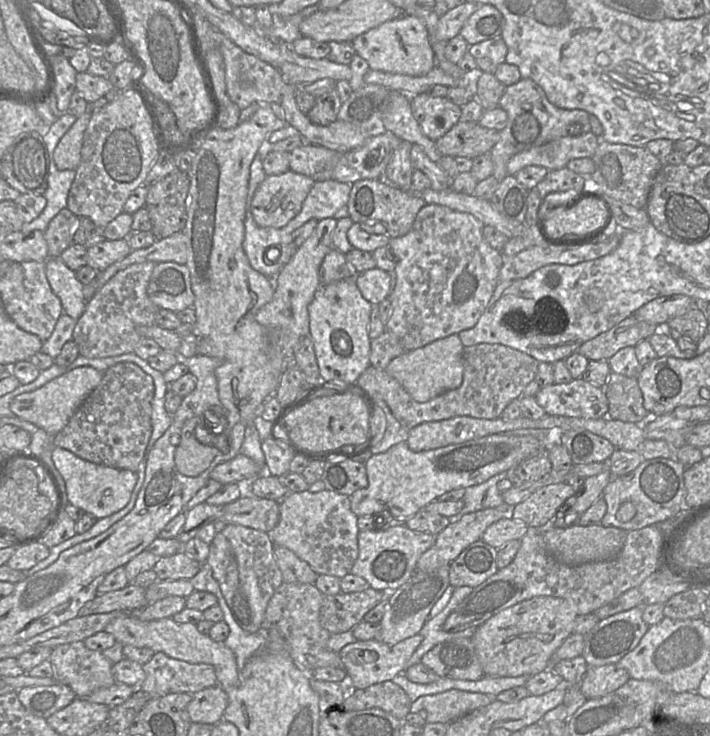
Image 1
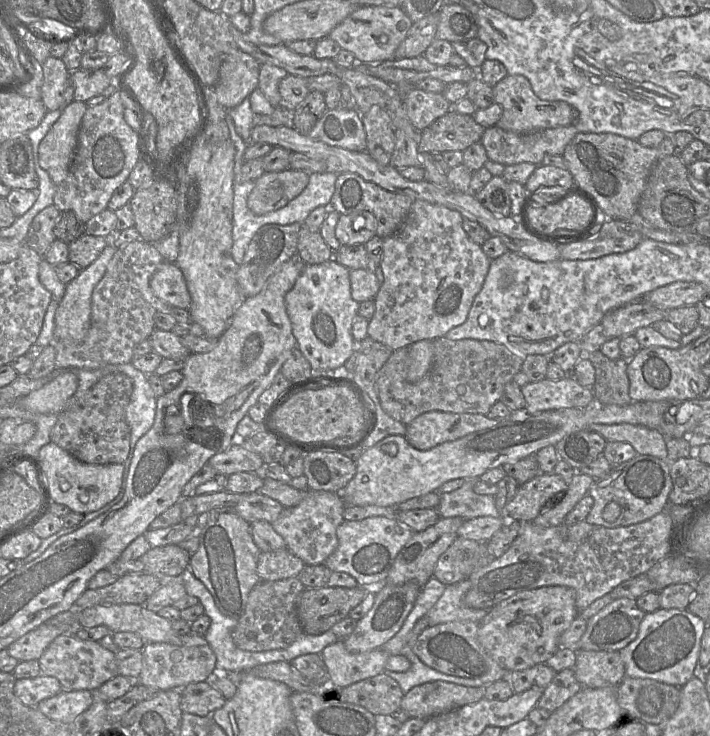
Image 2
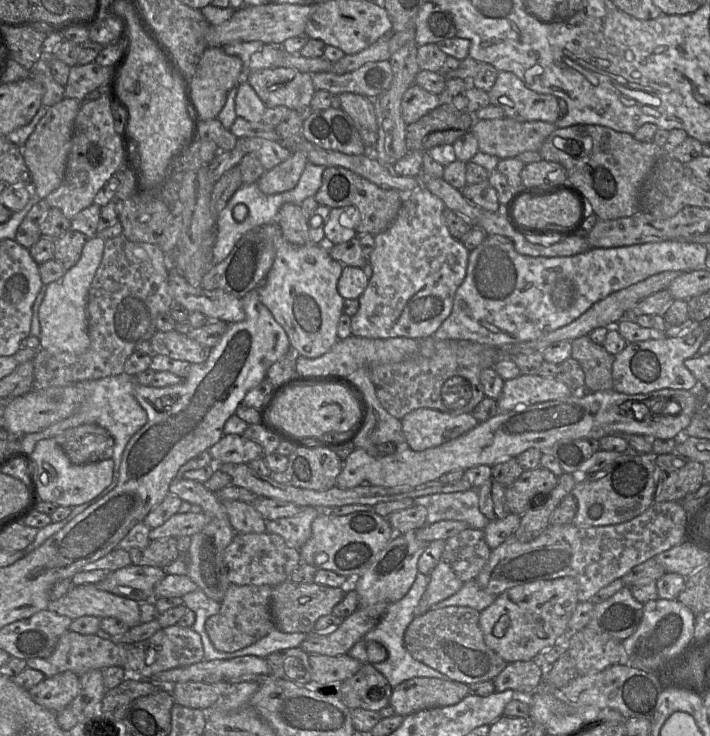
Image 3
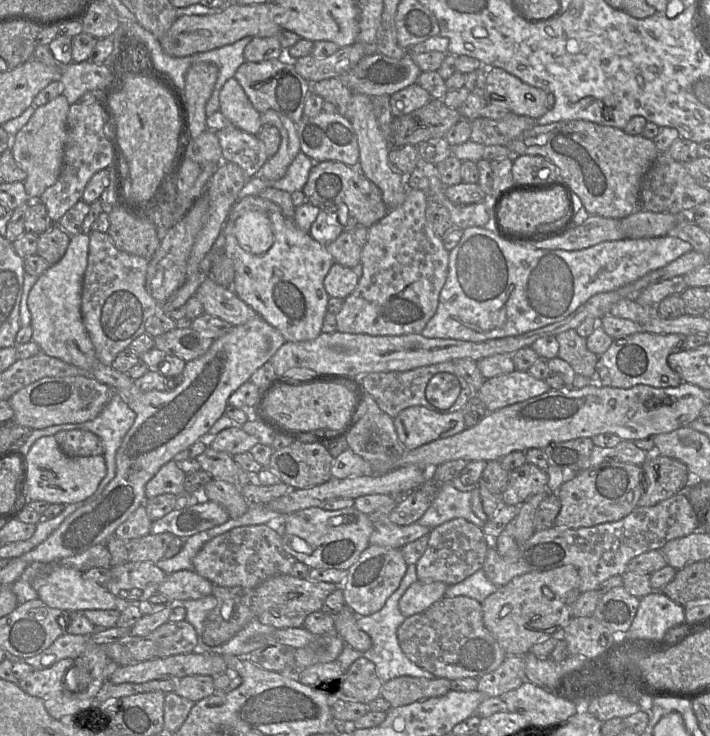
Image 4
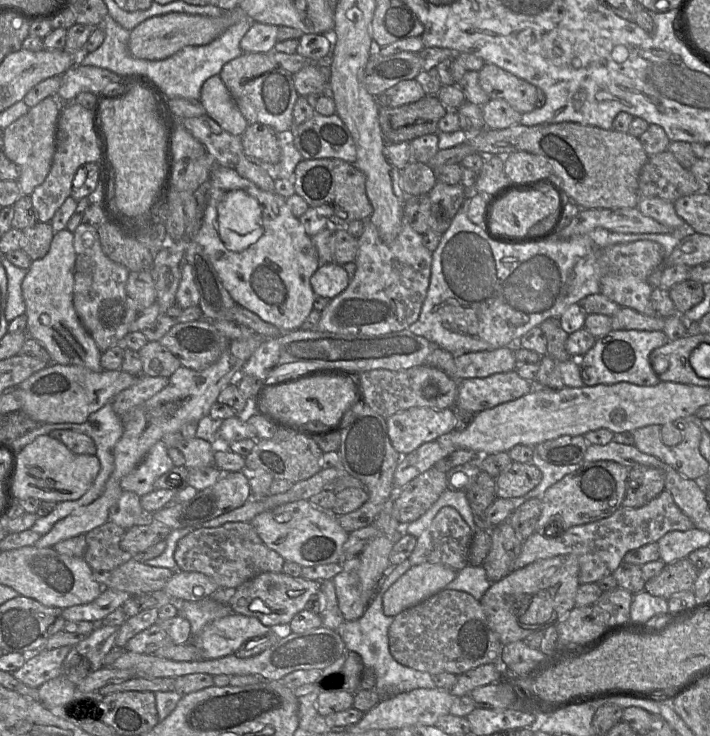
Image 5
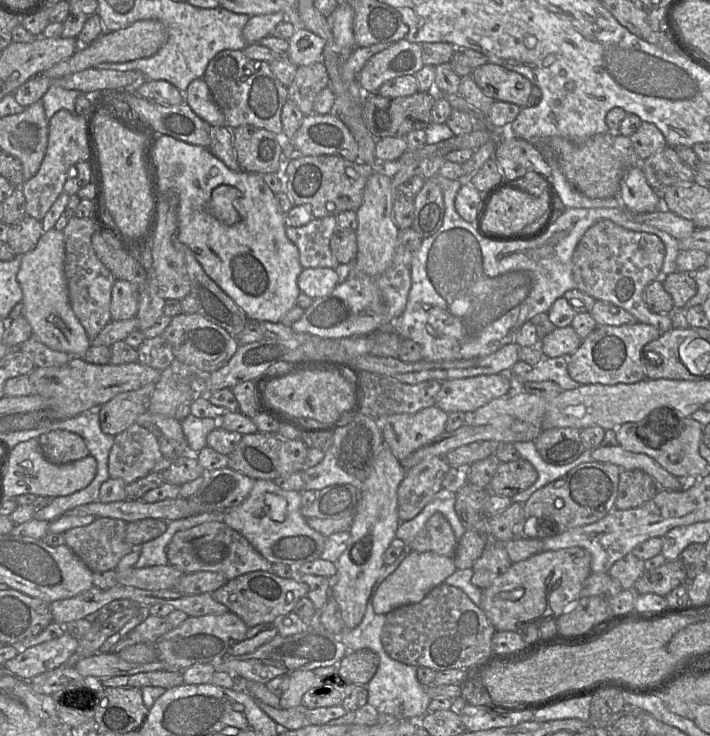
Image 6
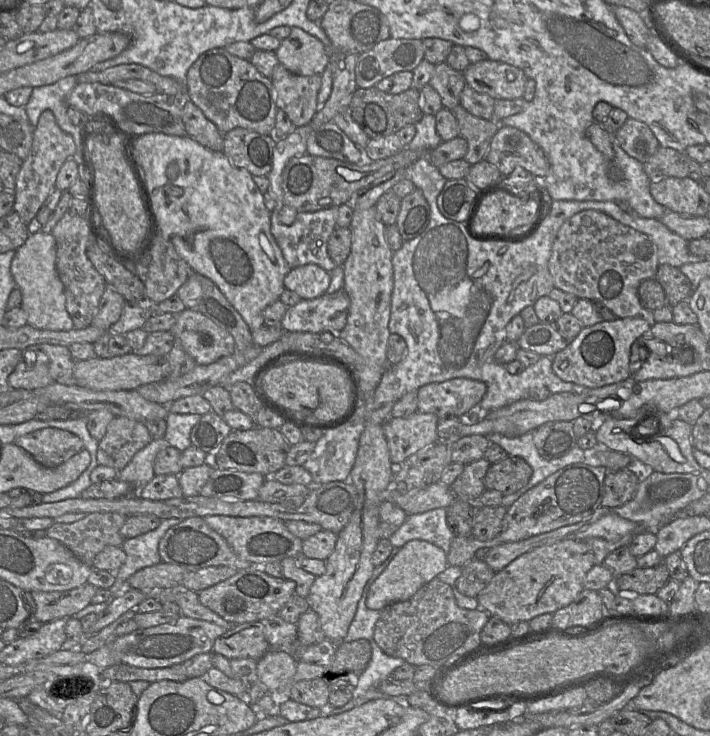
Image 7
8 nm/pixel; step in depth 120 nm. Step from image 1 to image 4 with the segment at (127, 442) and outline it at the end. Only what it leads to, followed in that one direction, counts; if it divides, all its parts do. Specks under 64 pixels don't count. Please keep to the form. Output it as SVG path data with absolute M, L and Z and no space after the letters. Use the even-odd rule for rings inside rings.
M73 429L60 431L54 435L60 449L70 457L103 456L104 445L96 434Z

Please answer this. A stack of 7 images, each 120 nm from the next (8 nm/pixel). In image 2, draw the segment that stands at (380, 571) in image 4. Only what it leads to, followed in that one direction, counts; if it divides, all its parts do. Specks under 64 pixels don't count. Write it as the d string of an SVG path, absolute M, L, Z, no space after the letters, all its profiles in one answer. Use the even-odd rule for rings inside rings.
M461 517L440 518L427 529L414 532L391 566L386 583L401 585L406 582L416 582L418 585L423 586L433 576L433 571L440 555L458 538L457 532L464 520Z

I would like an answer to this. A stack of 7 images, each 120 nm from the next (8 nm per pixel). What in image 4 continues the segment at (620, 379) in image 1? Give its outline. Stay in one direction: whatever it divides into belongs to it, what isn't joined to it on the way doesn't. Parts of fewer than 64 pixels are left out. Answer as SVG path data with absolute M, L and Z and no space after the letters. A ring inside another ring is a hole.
M567 330L556 338L559 343L558 357L566 361L576 374L598 382L596 365L599 356L587 348L587 338L581 337L576 330Z

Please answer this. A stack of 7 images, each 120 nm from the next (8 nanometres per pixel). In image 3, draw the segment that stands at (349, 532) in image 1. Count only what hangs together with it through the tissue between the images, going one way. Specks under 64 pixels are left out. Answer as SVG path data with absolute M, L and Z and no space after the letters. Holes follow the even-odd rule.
M304 507L294 516L266 520L267 532L281 536L290 547L299 550L310 539L312 522L322 512L321 508Z

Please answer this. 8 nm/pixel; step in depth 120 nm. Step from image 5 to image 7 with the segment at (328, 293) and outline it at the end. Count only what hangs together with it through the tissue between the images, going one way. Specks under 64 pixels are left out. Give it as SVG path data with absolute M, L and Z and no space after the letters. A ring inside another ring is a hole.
M305 264L291 268L283 283L286 289L302 299L311 300L326 294L330 281L330 272L317 264Z

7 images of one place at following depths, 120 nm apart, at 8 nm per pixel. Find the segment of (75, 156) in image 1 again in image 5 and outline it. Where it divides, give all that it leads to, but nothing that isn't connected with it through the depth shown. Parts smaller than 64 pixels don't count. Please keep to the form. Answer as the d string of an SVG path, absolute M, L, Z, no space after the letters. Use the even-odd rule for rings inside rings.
M56 96L46 97L28 112L4 129L2 151L7 158L21 168L17 183L23 195L30 196L35 188L46 179L55 153L57 122L60 115L60 101Z

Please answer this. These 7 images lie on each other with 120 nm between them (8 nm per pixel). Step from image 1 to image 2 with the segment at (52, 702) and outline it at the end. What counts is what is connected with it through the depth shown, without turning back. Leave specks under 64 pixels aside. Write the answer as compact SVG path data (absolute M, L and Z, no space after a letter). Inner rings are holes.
M40 675L35 678L15 679L12 689L24 705L37 708L42 700L59 694L62 691L62 686L56 678Z

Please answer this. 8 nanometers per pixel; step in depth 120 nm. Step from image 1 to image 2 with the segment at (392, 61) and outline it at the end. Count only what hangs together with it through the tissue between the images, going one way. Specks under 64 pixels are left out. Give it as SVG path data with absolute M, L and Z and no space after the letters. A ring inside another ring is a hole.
M359 5L330 32L328 38L351 52L359 62L383 62L394 59L396 49L412 24L400 7Z

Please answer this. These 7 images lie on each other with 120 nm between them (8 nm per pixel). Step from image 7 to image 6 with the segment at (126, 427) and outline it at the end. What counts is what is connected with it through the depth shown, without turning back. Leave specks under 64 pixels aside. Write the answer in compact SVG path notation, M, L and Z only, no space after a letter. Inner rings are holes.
M134 423L114 436L108 472L111 478L122 479L129 484L153 472L162 457L157 437Z

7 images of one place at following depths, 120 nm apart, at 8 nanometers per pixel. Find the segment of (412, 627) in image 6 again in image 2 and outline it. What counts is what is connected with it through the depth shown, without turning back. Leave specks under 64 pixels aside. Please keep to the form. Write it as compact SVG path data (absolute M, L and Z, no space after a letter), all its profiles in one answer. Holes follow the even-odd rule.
M452 621L426 627L413 644L413 652L427 666L447 675L479 680L487 685L507 677L503 669L481 646L479 623Z

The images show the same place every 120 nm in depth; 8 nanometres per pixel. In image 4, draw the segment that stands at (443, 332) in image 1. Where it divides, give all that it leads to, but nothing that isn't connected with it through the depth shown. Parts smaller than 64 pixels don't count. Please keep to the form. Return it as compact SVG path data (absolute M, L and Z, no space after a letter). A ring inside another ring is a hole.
M408 189L401 205L389 209L386 216L368 228L368 240L361 252L363 272L356 289L344 299L341 310L336 314L338 332L373 336L421 334L434 316L448 274L449 250L444 247L426 219L428 201L426 192Z

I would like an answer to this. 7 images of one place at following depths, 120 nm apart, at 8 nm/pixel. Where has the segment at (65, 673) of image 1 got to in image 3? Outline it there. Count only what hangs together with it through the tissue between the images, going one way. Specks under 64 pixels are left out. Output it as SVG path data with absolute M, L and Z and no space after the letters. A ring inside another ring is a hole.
M67 631L59 638L56 648L50 656L46 658L31 658L25 661L29 668L42 672L47 678L66 671L71 671L79 677L90 670L103 670L110 666L119 666L125 669L124 646L115 644L111 640L103 639L97 634L82 635Z

